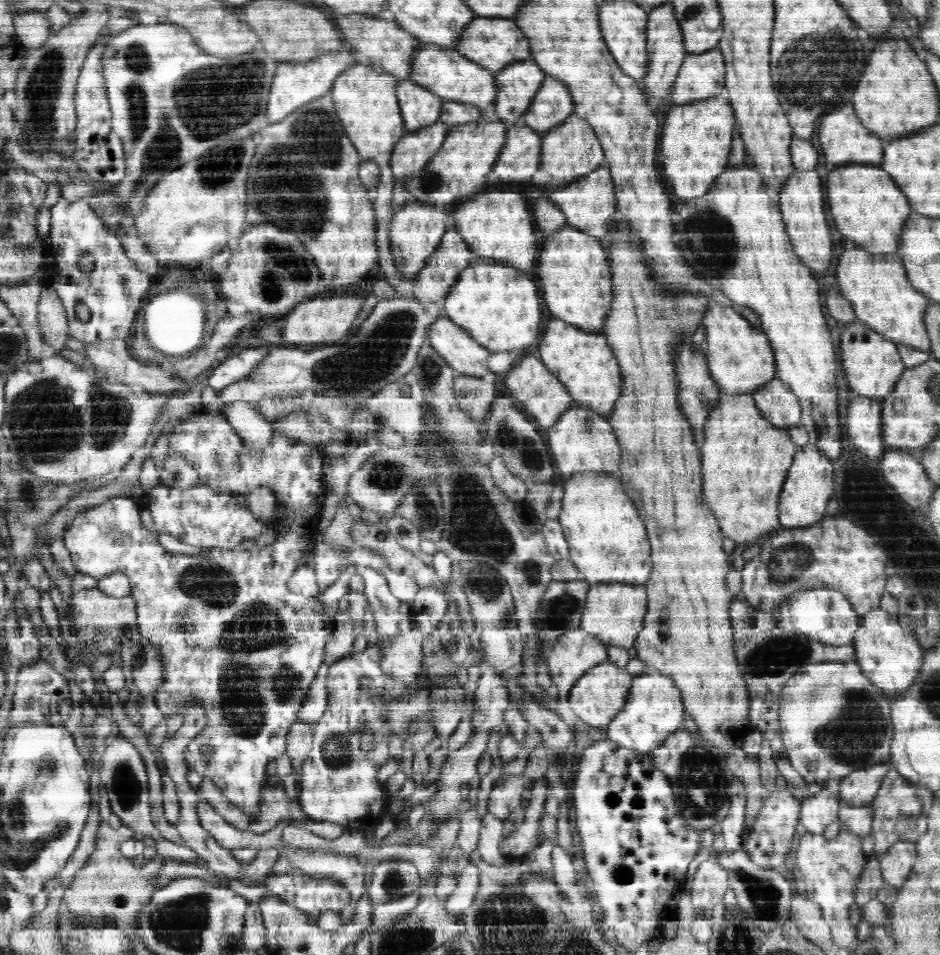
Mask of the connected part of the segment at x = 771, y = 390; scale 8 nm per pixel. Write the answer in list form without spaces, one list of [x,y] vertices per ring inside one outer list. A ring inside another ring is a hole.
[[[778,378],[752,392],[762,416],[778,429],[801,424],[801,406],[794,391]]]

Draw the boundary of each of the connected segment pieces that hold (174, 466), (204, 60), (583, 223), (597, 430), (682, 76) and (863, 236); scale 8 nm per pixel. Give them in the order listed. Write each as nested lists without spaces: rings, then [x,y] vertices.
[[[170,450],[165,459],[161,481],[172,488],[185,489],[199,483],[199,472],[188,466],[180,453]]]
[[[176,24],[129,26],[112,37],[102,51],[103,80],[112,113],[111,128],[119,137],[124,136],[128,166],[126,178],[112,190],[126,202],[142,202],[148,188],[184,160],[194,160],[222,142],[246,140],[260,132],[268,124],[268,88],[279,63],[260,48],[224,60],[210,56]]]
[[[608,166],[597,168],[594,172],[576,179],[574,183],[558,189],[548,188],[550,201],[566,215],[567,227],[592,232],[592,236],[600,236],[604,240],[604,246],[609,244],[608,232],[616,224],[616,195],[615,184]]]
[[[572,406],[563,412],[558,422],[548,428],[548,444],[555,470],[562,479],[578,472],[596,472],[610,474],[620,468],[620,445],[612,432],[607,416],[588,407]]]
[[[718,47],[685,56],[675,78],[672,94],[674,105],[694,103],[725,94],[726,63]]]
[[[860,164],[844,165],[834,172],[828,171],[828,211],[832,213],[832,220],[836,228],[850,236],[858,246],[862,246],[868,253],[880,255],[896,254],[903,240],[902,228],[907,219],[911,218],[912,210],[908,204],[908,197],[892,182],[890,174],[878,166],[864,166]]]

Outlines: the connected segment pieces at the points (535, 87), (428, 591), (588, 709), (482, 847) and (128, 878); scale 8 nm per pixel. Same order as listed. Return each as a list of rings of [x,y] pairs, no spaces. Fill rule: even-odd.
[[[532,60],[517,61],[499,70],[495,73],[498,85],[496,103],[482,107],[483,116],[498,119],[509,127],[510,122],[526,115],[545,77],[540,65]]]
[[[436,586],[420,587],[416,592],[412,608],[412,624],[418,623],[423,637],[427,637],[448,610],[448,596]]]
[[[609,661],[596,664],[583,674],[571,688],[569,702],[573,712],[580,717],[580,723],[590,727],[608,727],[611,721],[625,708],[628,692],[632,686],[631,675]]]
[[[491,812],[481,818],[481,833],[479,834],[478,852],[486,862],[494,866],[504,866],[507,856],[501,853],[499,848],[503,840],[502,830],[504,830],[503,819],[496,818]]]
[[[101,821],[97,834],[96,850],[85,866],[76,873],[74,886],[68,888],[64,894],[64,904],[80,921],[89,926],[111,924],[129,932],[130,926],[135,925],[138,912],[150,902],[155,888],[156,872],[164,866],[164,860],[167,858],[157,854],[153,859],[148,859],[144,866],[136,868],[132,859],[124,857],[118,850],[118,842],[129,840],[134,834],[134,829],[126,825],[114,829],[107,822]]]

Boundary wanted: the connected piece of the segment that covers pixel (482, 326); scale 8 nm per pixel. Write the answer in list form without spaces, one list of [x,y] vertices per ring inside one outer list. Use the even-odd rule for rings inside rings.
[[[490,260],[477,261],[462,271],[456,284],[443,300],[443,314],[464,330],[472,332],[480,344],[488,344],[492,352],[532,346],[542,332],[542,298],[534,278],[518,268],[504,264],[490,264]]]

